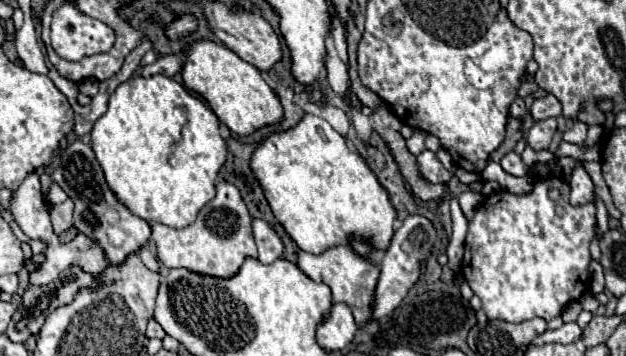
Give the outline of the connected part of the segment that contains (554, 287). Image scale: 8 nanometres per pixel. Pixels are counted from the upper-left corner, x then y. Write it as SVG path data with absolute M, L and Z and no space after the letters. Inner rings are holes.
M544 178L534 182L528 194L510 194L498 190L490 194L476 216L468 224L466 252L462 262L462 274L476 296L482 298L482 310L490 320L524 322L532 318L544 318L550 322L560 316L564 308L576 302L584 292L590 290L590 242L596 228L596 204L586 202L582 206L570 206L570 184L562 178ZM558 188L562 198L558 202L548 198L548 190Z

